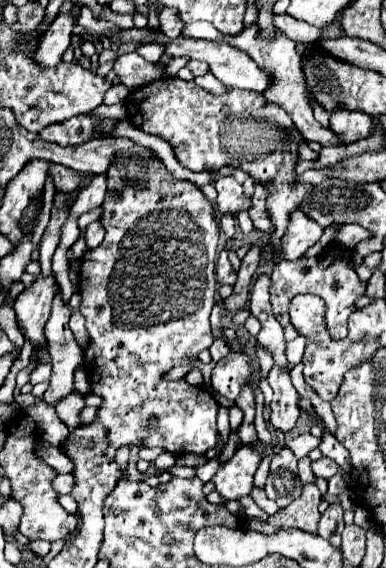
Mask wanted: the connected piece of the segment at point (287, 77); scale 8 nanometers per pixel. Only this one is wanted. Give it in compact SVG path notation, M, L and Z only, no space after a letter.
M196 21L187 24L187 37L196 39L215 39L217 41L225 41L239 49L245 49L255 61L259 61L259 65L265 71L271 71L275 75L275 83L271 83L271 87L265 91L265 99L273 101L275 105L283 105L283 109L289 113L289 117L295 121L299 133L305 137L305 141L319 141L323 147L327 145L345 145L343 141L339 141L339 137L335 137L335 133L329 131L329 127L319 125L319 121L313 117L311 105L305 99L305 81L303 81L303 71L299 69L301 65L301 55L297 51L297 43L291 41L283 31L277 31L275 41L263 41L259 37L259 27L253 23L251 27L247 27L245 31L241 31L239 35L230 36L223 35L217 31L210 23L206 21Z

